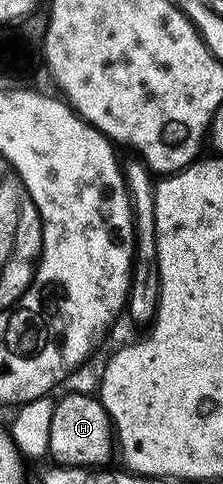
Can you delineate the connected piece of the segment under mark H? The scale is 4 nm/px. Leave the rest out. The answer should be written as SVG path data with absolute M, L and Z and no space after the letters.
M69 394L60 399L55 408L55 421L51 423L52 461L61 468L105 468L115 458L115 435L113 421L103 408L100 397L89 394Z

